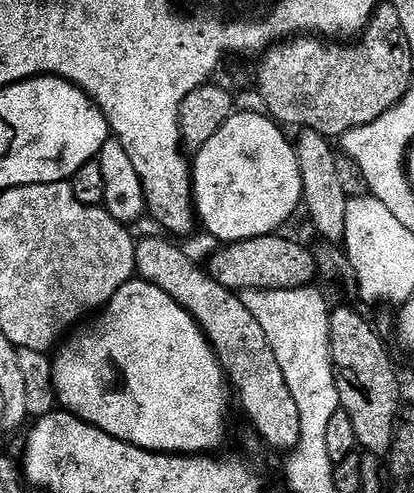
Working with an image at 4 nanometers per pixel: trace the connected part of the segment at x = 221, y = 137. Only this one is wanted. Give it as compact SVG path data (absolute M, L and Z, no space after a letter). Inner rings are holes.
M256 110L239 111L231 115L229 121L217 129L217 133L213 133L213 138L205 141L203 148L194 152L195 168L191 171L189 182L195 214L202 230L219 239L220 244L274 235L282 223L290 221L295 210L300 210L303 202L301 169L298 168L296 144L290 138L287 140L286 133L280 124L266 114Z

